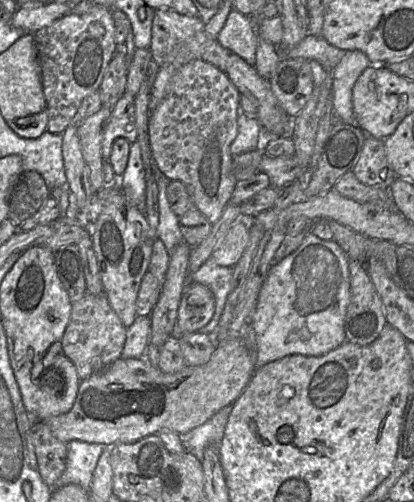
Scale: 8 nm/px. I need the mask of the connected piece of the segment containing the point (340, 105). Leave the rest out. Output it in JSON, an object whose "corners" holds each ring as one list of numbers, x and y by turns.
{"corners":[[346,51,333,72,332,107,335,120,352,126,358,126,352,106,352,89,362,72,373,66,369,58,361,51]]}

